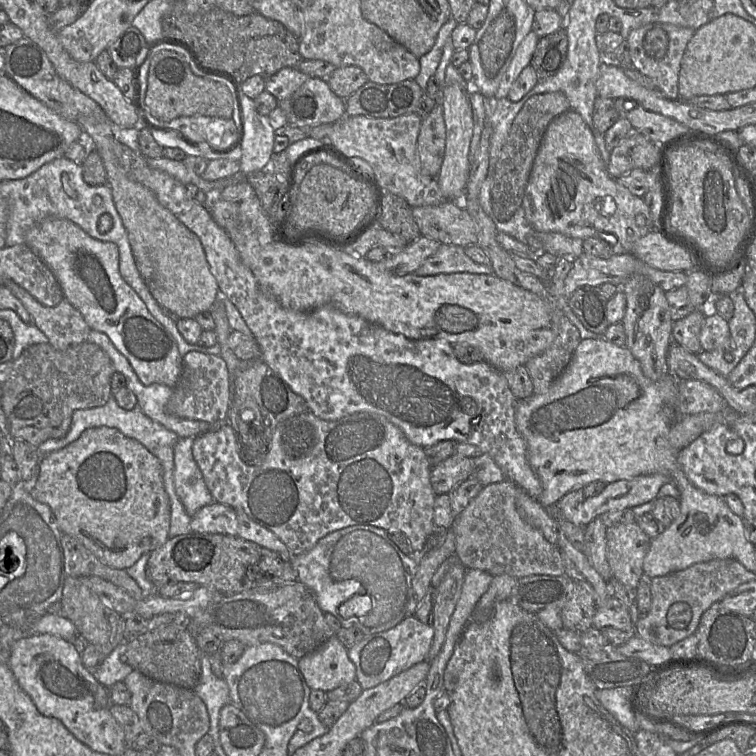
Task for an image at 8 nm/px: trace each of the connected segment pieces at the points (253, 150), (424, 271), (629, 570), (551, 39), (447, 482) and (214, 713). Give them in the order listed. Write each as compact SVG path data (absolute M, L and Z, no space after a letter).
M237 83L237 91L232 91L225 85L233 99L233 111L234 105L237 106L237 101L239 99L242 107L243 113L243 123L244 123L244 135L241 144L241 159L240 159L240 172L244 175L248 175L251 172L262 169L269 161L273 152L274 137L276 135L275 130L269 123L268 116L259 114L255 109L254 100L247 97L242 89L242 83Z
M440 244L436 252L415 270L418 276L450 274L457 272L491 274L491 265L476 263L464 251L464 247L454 244Z
M637 522L609 525L607 529L606 556L612 578L637 589L644 574L643 563L651 539Z
M565 28L538 39L530 65L538 82L553 77L562 68L568 52L568 35Z
M452 454L432 467L430 483L436 495L448 494L468 479L473 470L473 459Z
M202 653L201 656L201 676L198 684L193 690L205 703L207 712L210 718L209 734L213 738L214 748L215 743L218 743L217 732L219 731L220 711L224 705L230 703L229 687L224 678L215 676L212 672L210 656Z

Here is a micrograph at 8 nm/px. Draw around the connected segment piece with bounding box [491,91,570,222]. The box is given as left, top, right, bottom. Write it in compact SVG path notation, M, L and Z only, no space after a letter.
M550 92L530 97L514 118L507 140L494 167L491 200L495 218L508 221L522 206L528 178L549 123L558 115L570 110L570 103L563 92Z

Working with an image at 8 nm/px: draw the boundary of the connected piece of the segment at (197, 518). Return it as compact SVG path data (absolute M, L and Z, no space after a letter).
M213 502L201 508L191 519L192 532L238 535L236 510L228 505Z

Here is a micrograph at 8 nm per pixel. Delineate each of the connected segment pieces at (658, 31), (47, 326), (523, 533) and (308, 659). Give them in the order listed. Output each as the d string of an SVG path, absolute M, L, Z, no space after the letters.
M649 23L630 32L628 43L632 65L652 79L661 93L670 100L678 100L681 61L696 30L668 23Z
M6 281L3 285L21 301L32 318L32 324L47 336L48 343L55 349L66 350L87 342L91 328L67 299L55 307L47 307L13 281Z
M511 480L484 486L468 506L454 519L452 527L456 543L455 556L467 569L478 569L492 576L510 575L521 579L531 575L562 576L565 566L557 547L551 544L544 535L528 524L520 515L516 506L519 490Z
M336 635L332 636L310 654L299 659L298 665L311 690L328 692L356 680L356 668L348 657L348 649Z

